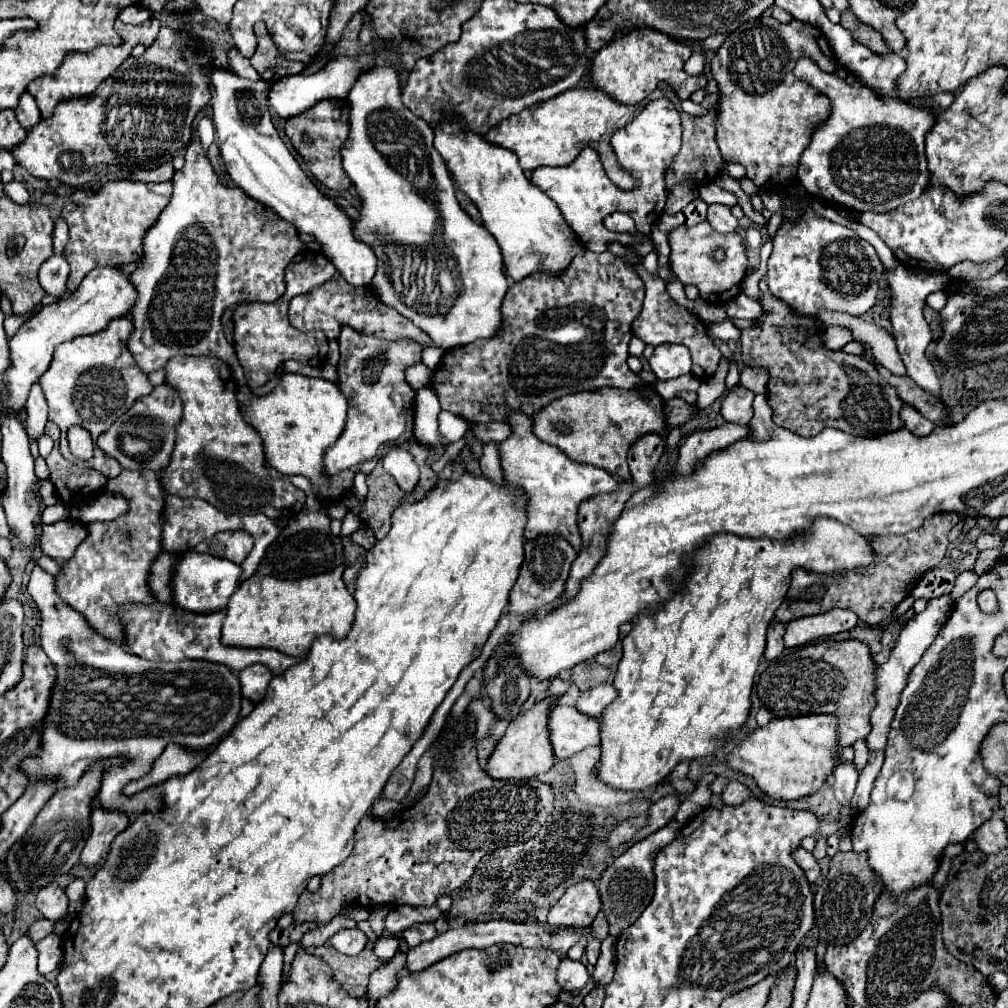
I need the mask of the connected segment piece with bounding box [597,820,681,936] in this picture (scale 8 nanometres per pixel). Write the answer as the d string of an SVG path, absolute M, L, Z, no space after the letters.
M669 822L665 828L653 832L651 836L647 836L645 840L633 844L625 854L617 856L611 866L607 868L607 872L601 874L599 878L599 896L601 896L601 910L605 912L605 918L609 922L609 934L611 936L619 936L629 924L633 924L641 912L645 910L645 906L649 906L651 898L653 898L653 886L655 886L655 876L653 876L653 858L657 856L657 852L667 846L669 842L673 842L673 838L677 838L677 834L681 832L681 824L679 822Z

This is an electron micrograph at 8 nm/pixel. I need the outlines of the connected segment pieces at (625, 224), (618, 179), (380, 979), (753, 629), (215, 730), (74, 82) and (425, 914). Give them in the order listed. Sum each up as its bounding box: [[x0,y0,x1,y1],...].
[[604,212,635,234],[483,88,639,190],[367,952,405,998],[597,518,875,790],[21,560,241,816],[27,18,159,118],[385,906,445,934]]

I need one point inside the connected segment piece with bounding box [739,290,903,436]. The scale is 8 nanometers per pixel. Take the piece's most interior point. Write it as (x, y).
(810, 388)

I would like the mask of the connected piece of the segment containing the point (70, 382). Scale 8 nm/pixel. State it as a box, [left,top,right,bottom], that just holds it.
[39,316,153,478]

